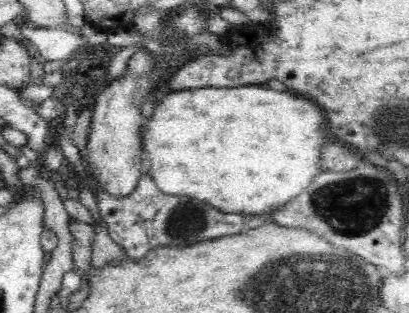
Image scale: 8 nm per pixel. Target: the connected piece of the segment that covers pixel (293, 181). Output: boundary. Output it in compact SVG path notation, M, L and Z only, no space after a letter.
M249 85L243 87L203 87L191 90L179 90L171 92L160 102L156 103L151 118L145 120L143 131L141 131L141 160L149 160L149 169L147 172L151 174L153 180L157 182L157 186L163 193L167 195L191 195L195 199L207 201L214 208L220 209L225 213L239 213L246 216L263 215L267 217L274 209L280 208L288 201L302 195L309 185L322 169L319 167L321 161L321 147L330 139L325 137L323 133L323 121L325 115L323 111L307 99L301 99L297 95L291 95L289 91L277 91L267 88L265 85Z

